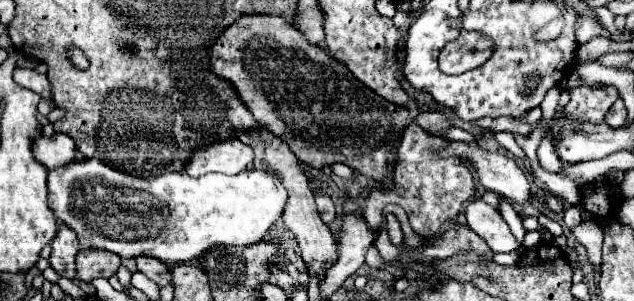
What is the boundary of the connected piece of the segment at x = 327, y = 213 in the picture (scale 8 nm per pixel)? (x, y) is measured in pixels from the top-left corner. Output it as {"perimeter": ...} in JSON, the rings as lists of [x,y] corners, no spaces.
{"perimeter":[[[315,193],[315,201],[317,201],[317,209],[319,209],[319,213],[321,213],[321,219],[327,223],[327,225],[331,225],[333,221],[335,221],[335,217],[337,217],[337,211],[335,211],[335,205],[333,205],[333,201],[329,199],[329,195],[325,195],[325,193]]]}

